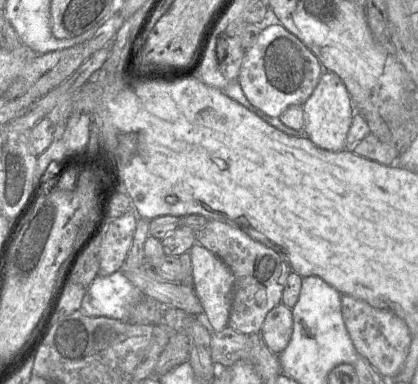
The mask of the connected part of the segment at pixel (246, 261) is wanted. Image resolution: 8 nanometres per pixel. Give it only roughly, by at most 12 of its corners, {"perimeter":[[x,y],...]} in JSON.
{"perimeter":[[210,220],[196,242],[234,277],[228,326],[260,334],[289,261]]}

